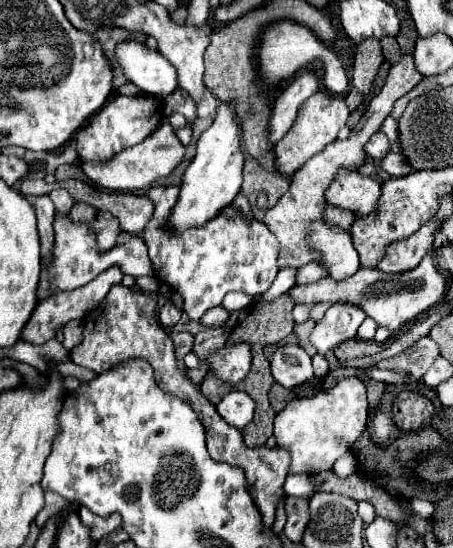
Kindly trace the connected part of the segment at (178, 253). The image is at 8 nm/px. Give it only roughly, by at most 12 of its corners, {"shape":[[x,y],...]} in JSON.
{"shape":[[153,186],[143,238],[189,320],[273,284],[279,242],[233,206],[163,228],[177,186]]}

